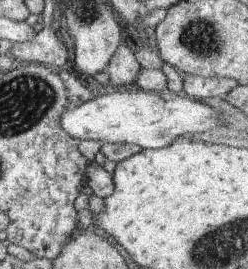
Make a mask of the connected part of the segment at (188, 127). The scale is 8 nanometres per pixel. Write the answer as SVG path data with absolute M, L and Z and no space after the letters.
M138 87L100 94L83 105L72 106L60 117L62 129L74 140L92 139L110 145L134 144L143 150L170 147L185 133L207 132L218 127L218 123L218 113L198 99L168 89L155 92Z

